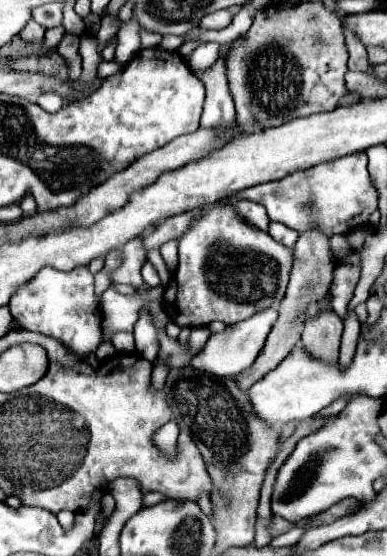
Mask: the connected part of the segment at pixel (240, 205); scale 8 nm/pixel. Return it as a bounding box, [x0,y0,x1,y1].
[234,200,270,230]

